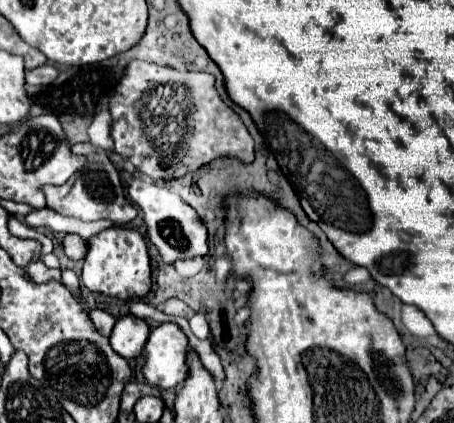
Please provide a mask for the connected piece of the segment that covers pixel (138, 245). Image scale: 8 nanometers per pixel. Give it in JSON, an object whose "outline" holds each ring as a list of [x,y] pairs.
{"outline":[[[109,228],[87,240],[89,252],[83,262],[83,284],[97,294],[113,296],[119,300],[145,298],[151,294],[151,264],[147,254],[147,240],[129,228]]]}

